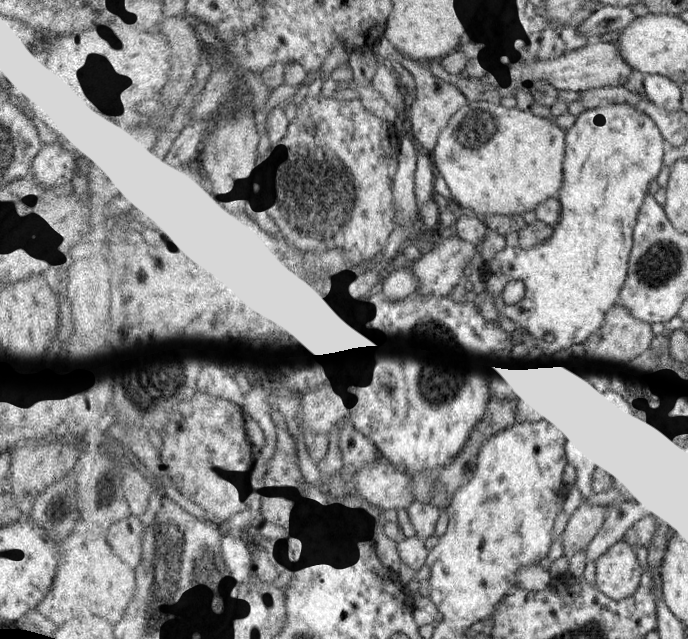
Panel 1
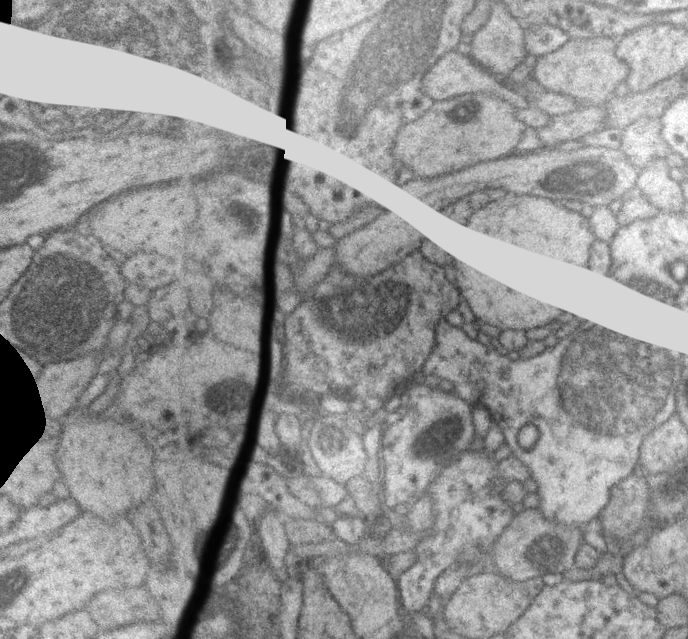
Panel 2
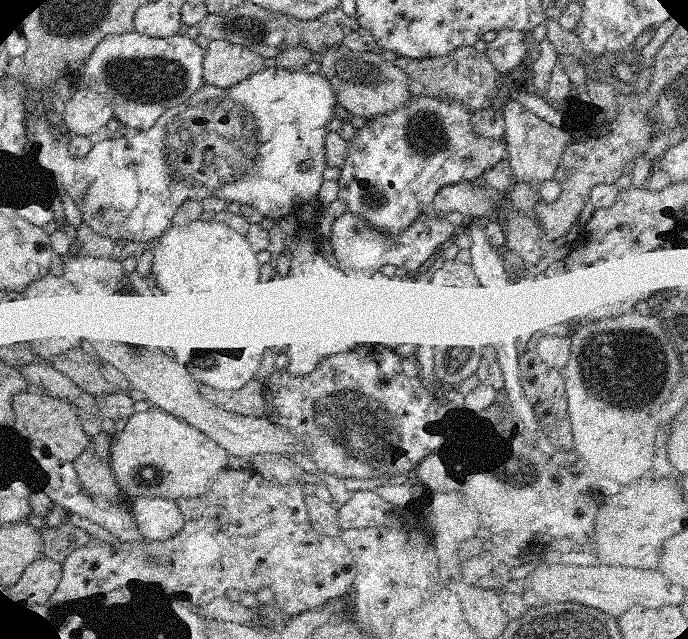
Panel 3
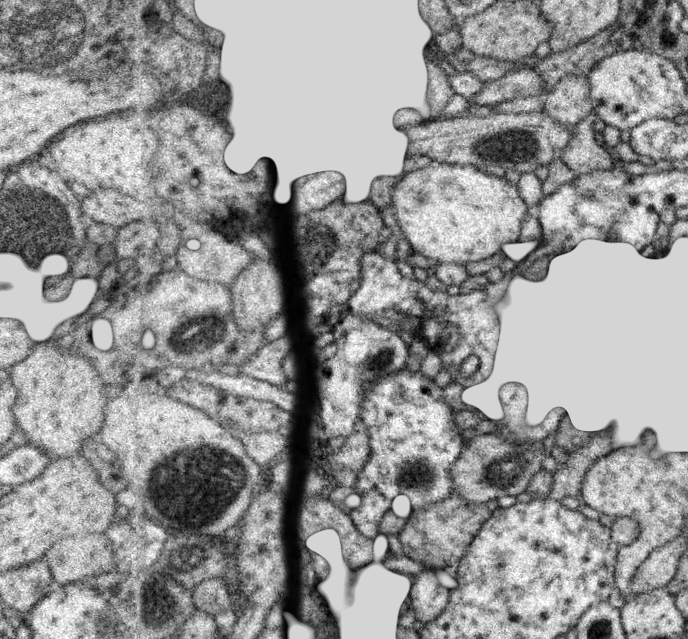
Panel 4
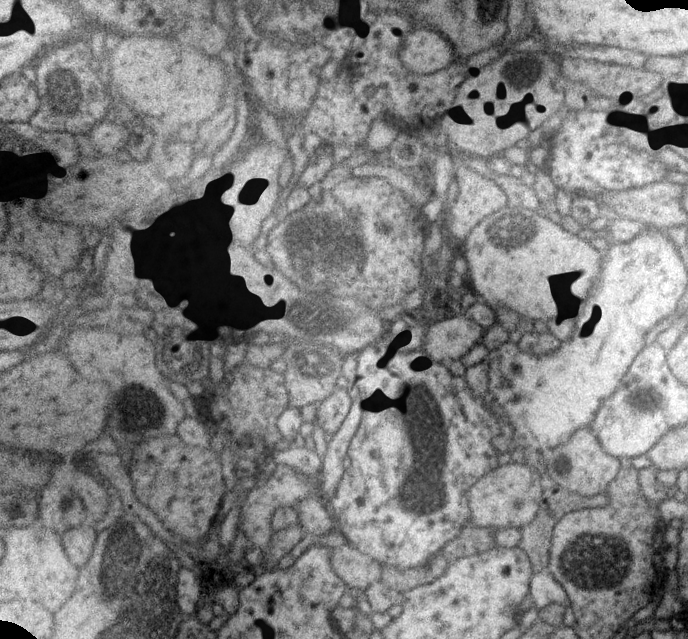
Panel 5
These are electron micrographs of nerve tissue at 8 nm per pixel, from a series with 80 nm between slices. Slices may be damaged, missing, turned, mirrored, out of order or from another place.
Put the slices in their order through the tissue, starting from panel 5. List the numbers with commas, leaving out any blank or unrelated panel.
5, 1, 3, 4, 2

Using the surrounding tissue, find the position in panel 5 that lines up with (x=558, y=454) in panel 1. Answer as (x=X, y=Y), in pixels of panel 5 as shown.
(x=523, y=581)

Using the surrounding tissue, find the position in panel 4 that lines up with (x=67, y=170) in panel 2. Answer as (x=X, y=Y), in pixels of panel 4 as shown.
(x=21, y=104)

